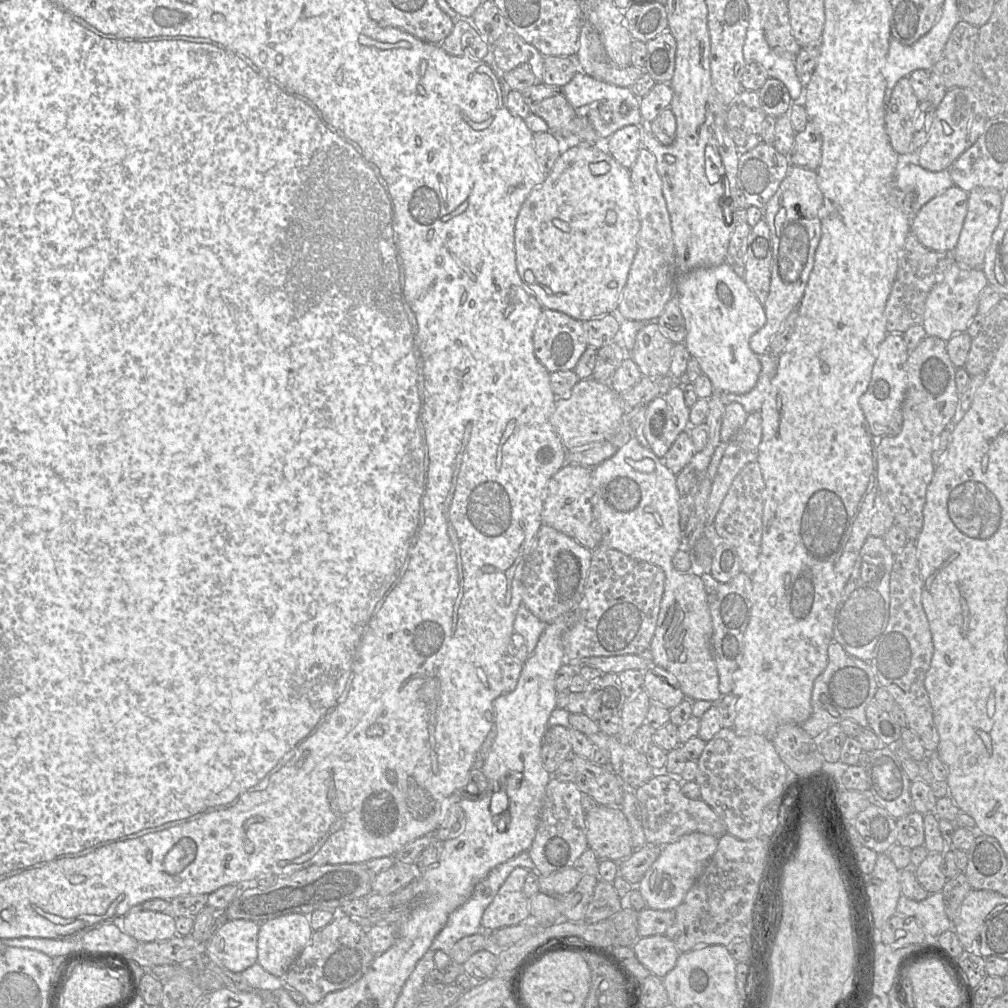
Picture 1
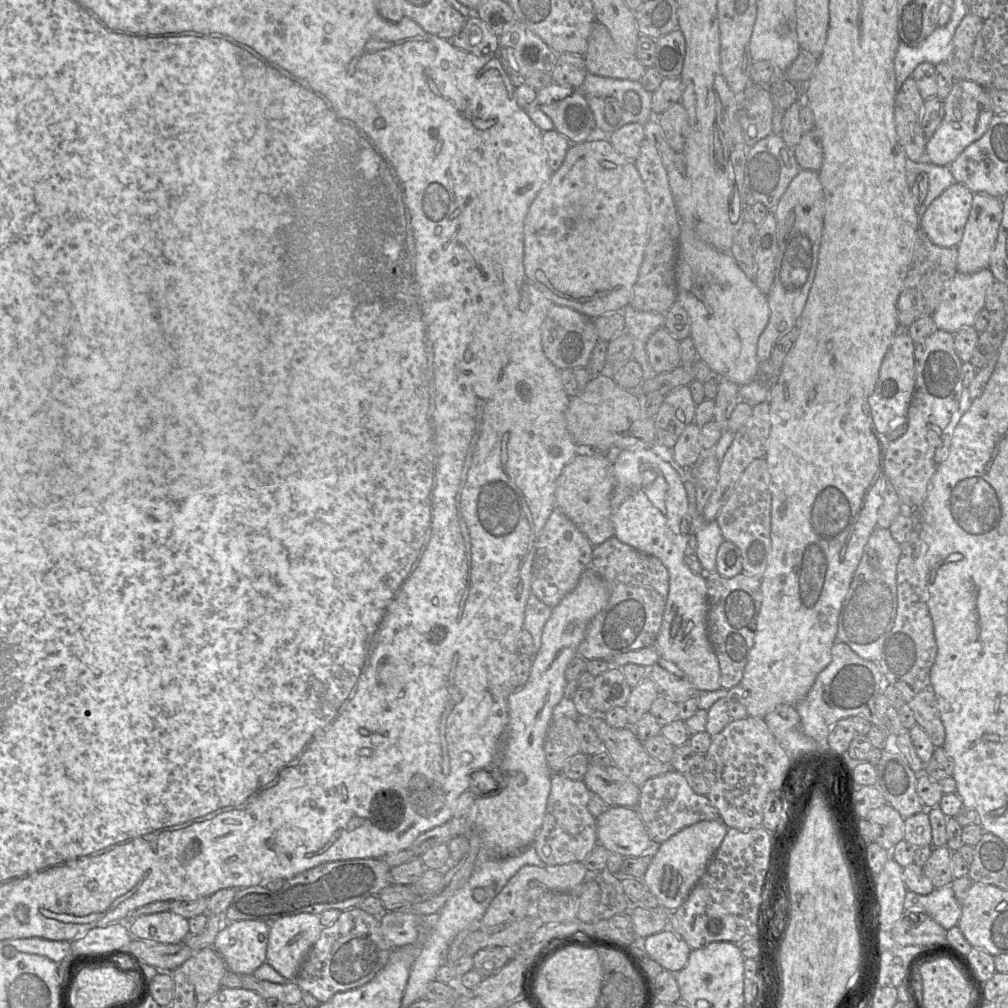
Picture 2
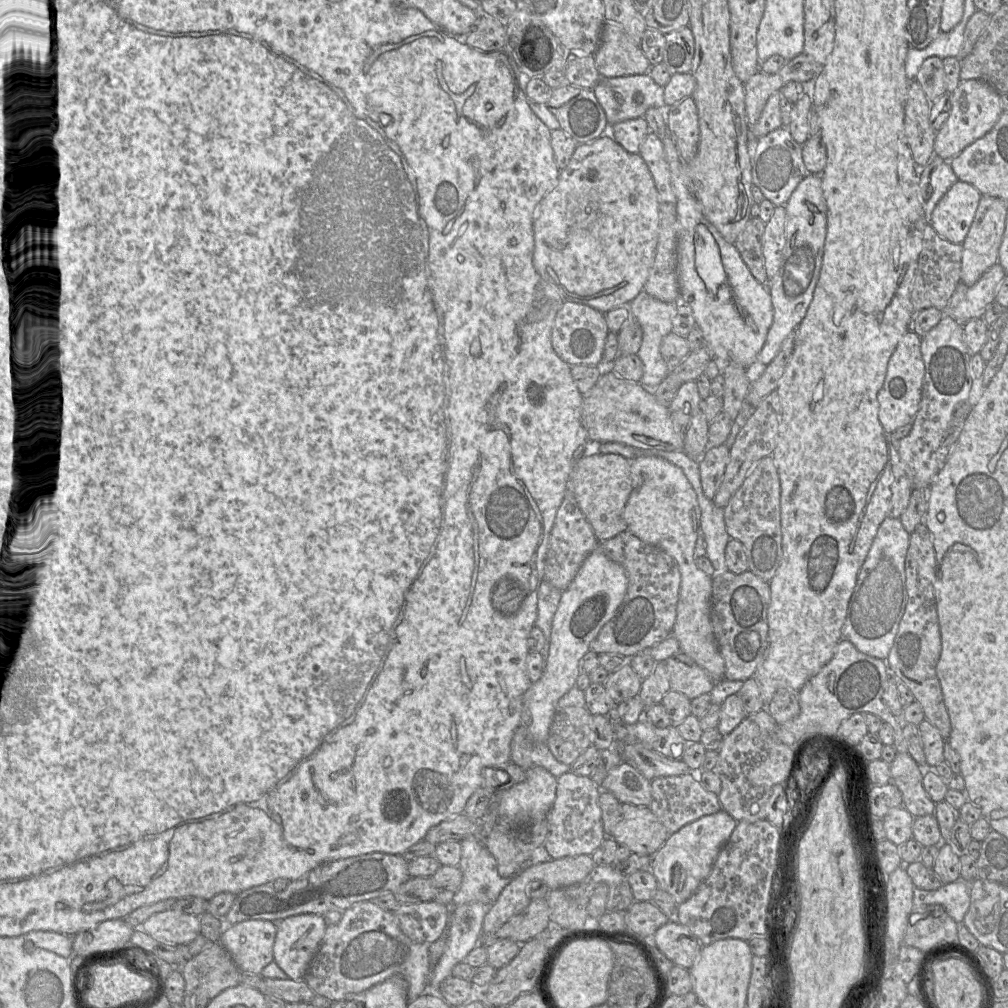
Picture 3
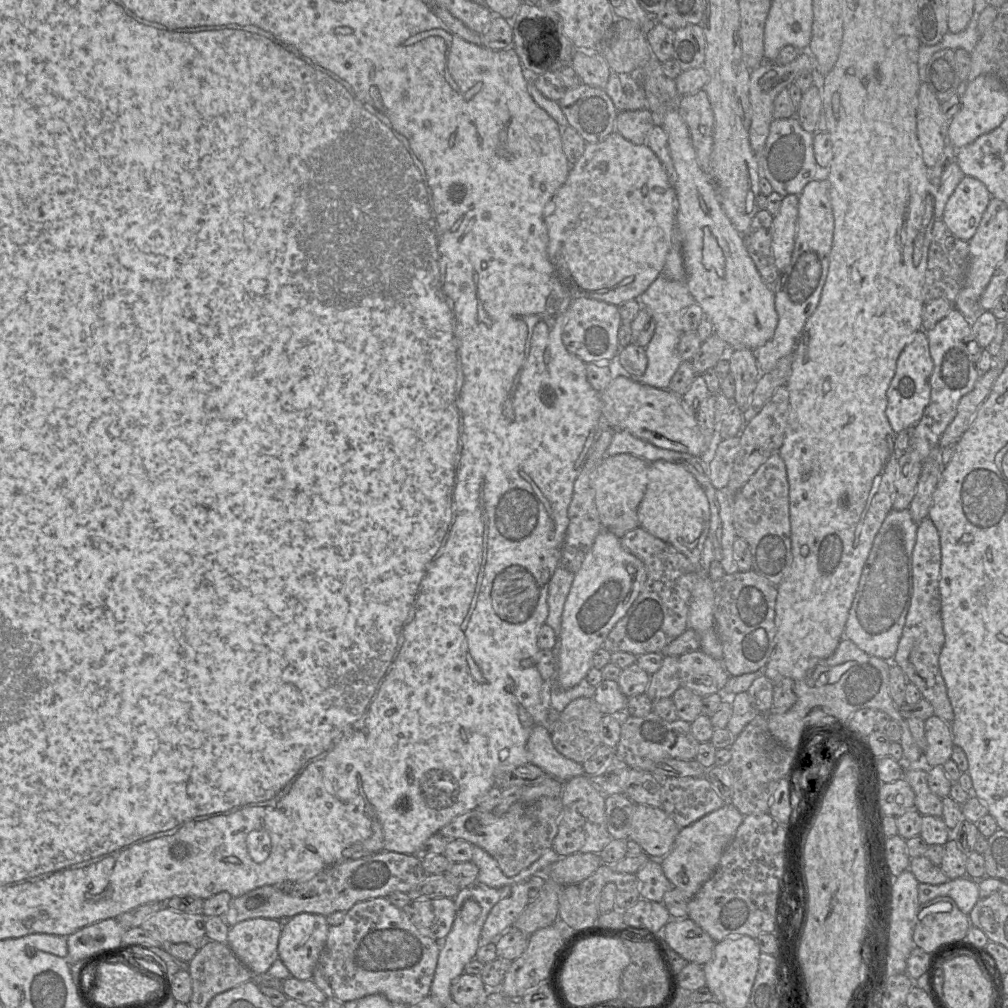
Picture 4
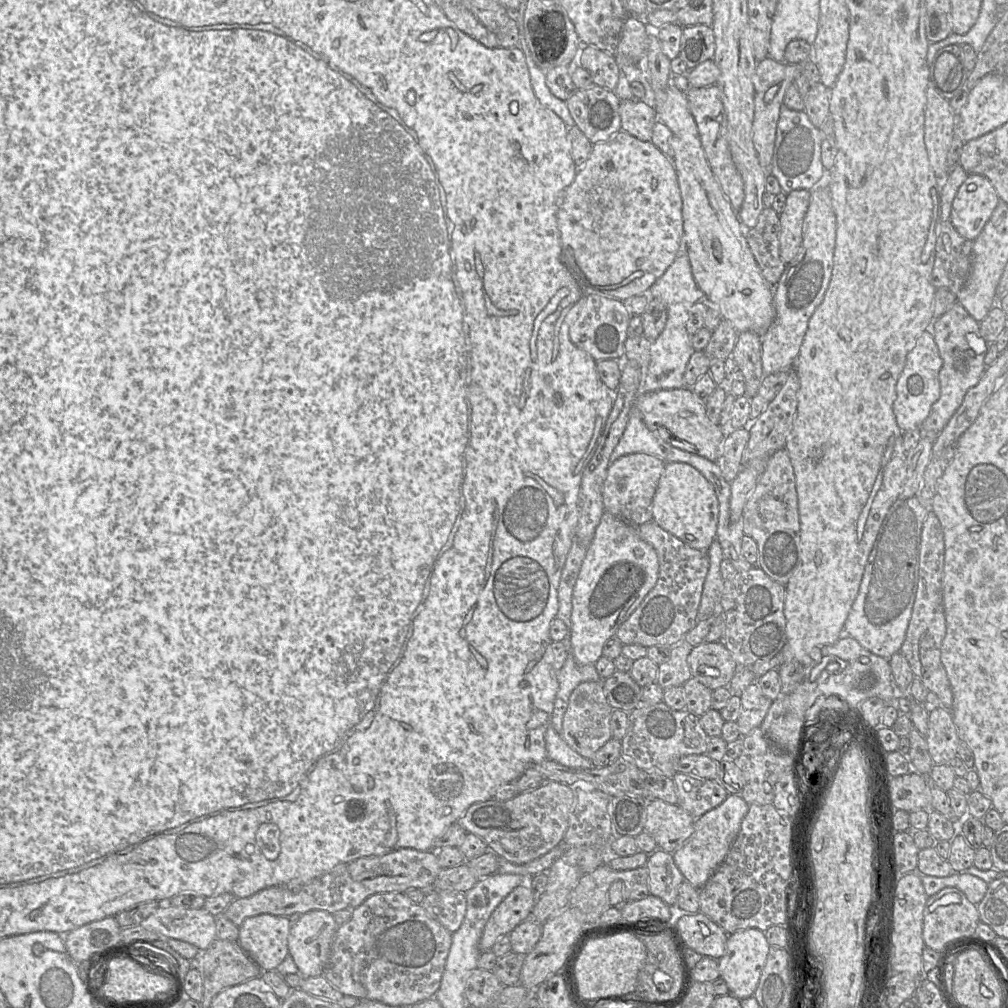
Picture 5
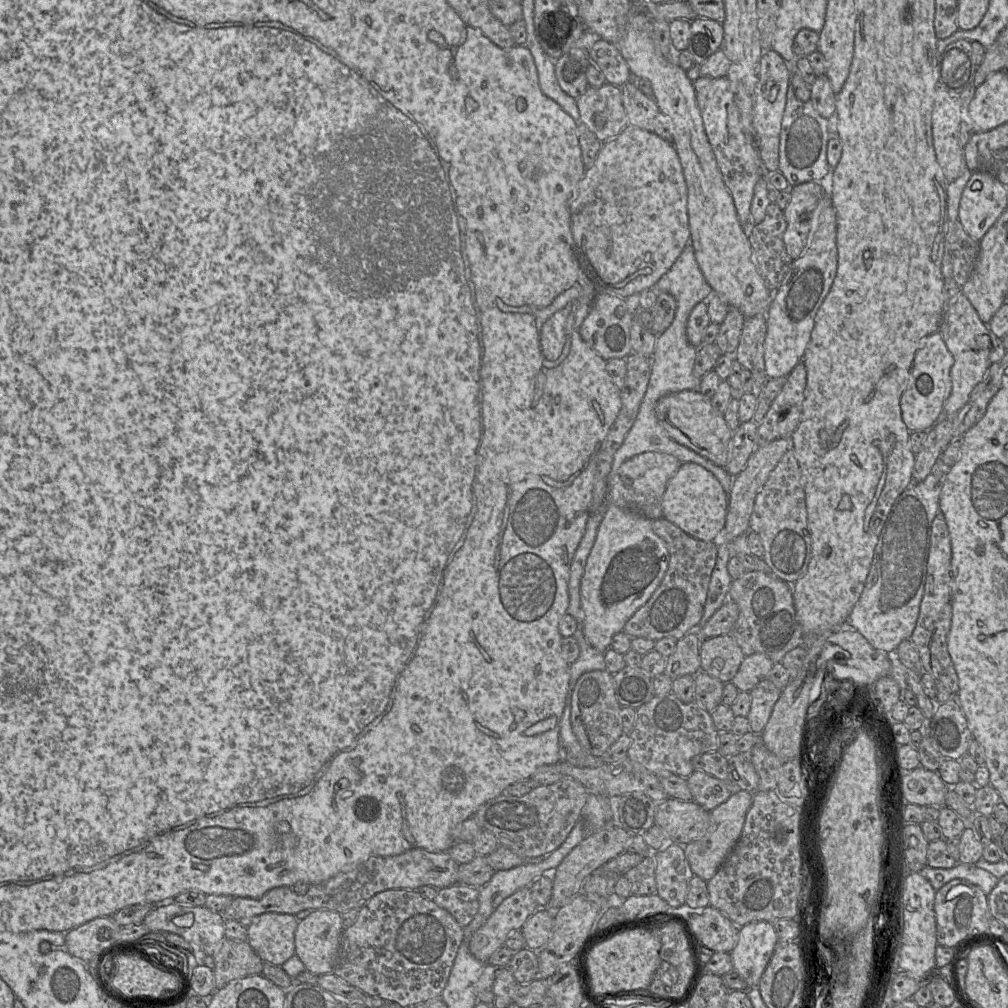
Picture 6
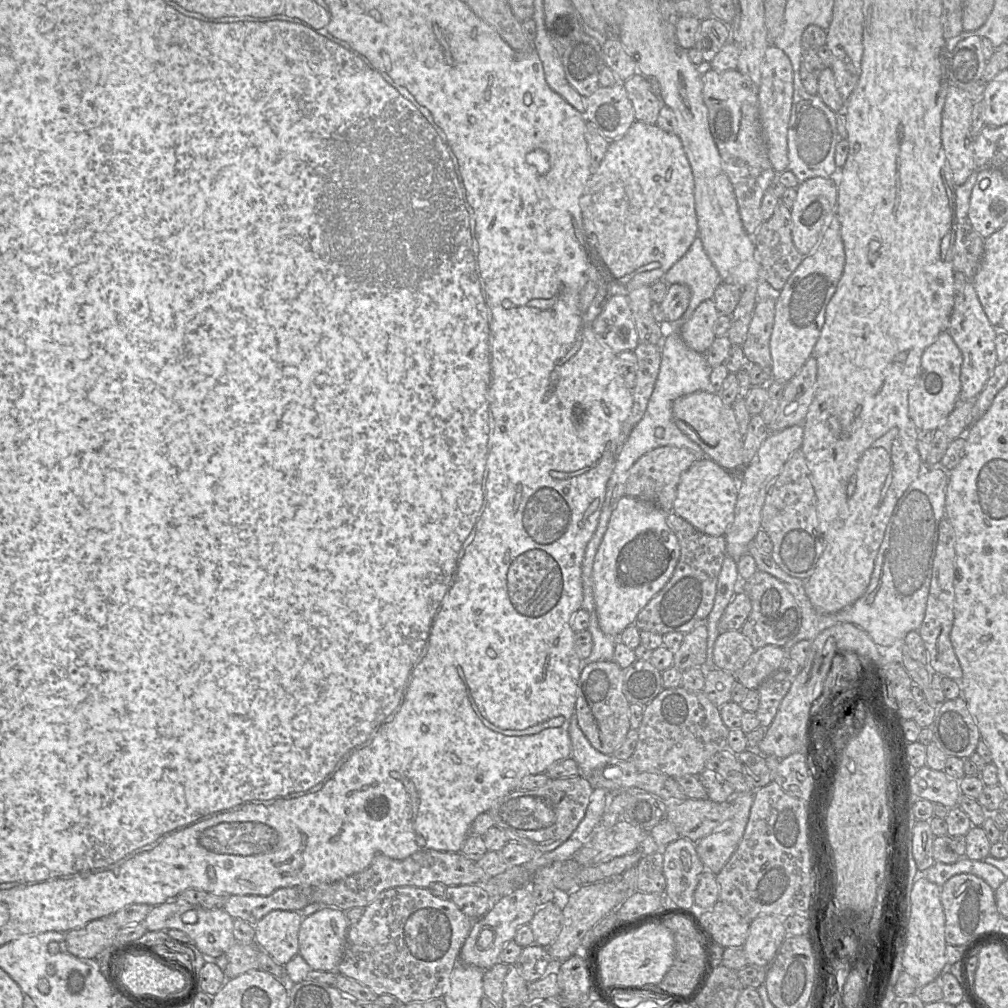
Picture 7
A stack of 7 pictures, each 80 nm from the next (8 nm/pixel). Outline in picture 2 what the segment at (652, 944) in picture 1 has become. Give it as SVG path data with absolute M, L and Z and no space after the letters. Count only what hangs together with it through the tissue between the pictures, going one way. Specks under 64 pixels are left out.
M666 928L663 931L639 939L646 954L663 968L678 972L685 967L692 949L673 930Z

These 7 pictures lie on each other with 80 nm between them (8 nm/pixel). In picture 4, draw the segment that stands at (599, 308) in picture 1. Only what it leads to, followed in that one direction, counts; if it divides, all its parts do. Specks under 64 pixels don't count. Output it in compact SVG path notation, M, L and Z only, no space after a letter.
M614 131L599 142L586 142L584 153L574 165L570 166L570 171L565 182L560 186L546 206L545 224L548 233L549 258L554 265L559 278L567 287L573 298L590 298L616 306L630 300L638 299L662 272L667 254L671 247L673 230L676 227L676 211L677 194L658 157L646 144L633 144L618 132Z

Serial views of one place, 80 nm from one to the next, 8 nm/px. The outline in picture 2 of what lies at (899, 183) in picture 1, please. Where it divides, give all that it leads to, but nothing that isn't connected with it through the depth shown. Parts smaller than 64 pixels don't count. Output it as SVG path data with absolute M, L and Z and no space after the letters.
M907 158L907 178L911 185L915 182L917 175L921 172L927 174L929 188L922 205L918 206L918 214L920 216L925 212L933 200L956 182L949 166L935 165L931 162L916 163Z

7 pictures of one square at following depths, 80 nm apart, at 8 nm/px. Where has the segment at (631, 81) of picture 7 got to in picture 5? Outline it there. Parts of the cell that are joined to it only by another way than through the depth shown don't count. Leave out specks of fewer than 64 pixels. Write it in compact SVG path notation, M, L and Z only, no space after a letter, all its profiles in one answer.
M625 100L620 104L621 130L641 141L650 141L658 116L654 107L638 100Z

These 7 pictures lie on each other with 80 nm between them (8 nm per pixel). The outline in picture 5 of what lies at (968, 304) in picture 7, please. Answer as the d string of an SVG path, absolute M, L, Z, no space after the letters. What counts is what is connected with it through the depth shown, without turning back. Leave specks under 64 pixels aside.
M958 302L941 317L934 320L930 331L943 361L939 372L941 394L933 404L929 416L921 424L920 429L923 436L936 437L960 407L967 391L980 381L986 369L984 357L990 343L981 335L980 323Z

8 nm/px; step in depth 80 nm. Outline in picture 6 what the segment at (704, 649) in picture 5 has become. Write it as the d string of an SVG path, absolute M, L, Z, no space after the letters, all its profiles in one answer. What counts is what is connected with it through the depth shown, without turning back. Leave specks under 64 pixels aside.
M730 635L703 639L700 645L701 671L719 679L731 682L745 655Z

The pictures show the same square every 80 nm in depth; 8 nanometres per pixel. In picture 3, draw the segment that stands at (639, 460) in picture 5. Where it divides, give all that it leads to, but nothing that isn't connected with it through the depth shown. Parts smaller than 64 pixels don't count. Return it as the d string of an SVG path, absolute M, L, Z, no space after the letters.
M591 450L576 462L568 482L582 513L591 524L598 542L616 537L627 530L623 513L632 492L630 460L617 454Z

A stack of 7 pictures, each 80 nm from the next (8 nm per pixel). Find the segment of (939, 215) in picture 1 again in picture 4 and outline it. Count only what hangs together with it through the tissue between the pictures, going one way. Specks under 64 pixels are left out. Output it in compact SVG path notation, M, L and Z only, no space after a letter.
M964 176L949 197L942 220L957 238L969 241L991 198L987 187L979 179Z

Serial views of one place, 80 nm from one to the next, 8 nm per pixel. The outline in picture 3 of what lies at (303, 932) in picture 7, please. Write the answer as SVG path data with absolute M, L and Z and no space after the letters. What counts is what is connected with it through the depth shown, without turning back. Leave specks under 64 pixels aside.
M315 914L290 916L277 923L273 946L276 964L292 980L302 980L325 934L324 917Z

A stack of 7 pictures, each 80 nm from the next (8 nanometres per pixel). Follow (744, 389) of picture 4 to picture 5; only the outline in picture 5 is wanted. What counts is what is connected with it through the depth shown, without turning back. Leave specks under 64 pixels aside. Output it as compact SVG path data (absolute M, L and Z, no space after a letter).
M754 332L740 333L730 356L744 376L744 396L748 398L756 395L764 377L761 361L761 340L762 337Z

